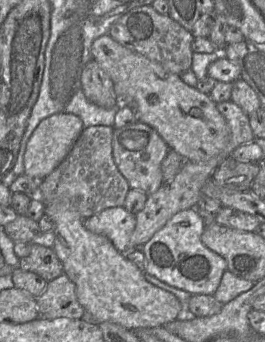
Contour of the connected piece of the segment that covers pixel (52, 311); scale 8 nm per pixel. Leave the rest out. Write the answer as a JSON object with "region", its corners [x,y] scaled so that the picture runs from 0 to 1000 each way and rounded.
{"region":[[[245,798],[181,822],[170,848],[140,868],[140,889],[147,924],[185,933],[340,933],[294,880],[283,830]]]}

